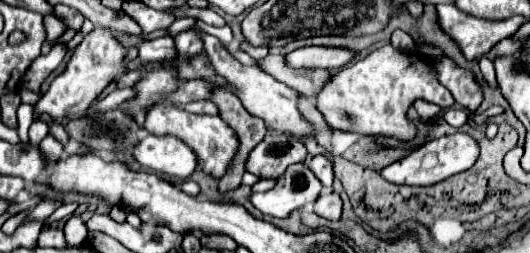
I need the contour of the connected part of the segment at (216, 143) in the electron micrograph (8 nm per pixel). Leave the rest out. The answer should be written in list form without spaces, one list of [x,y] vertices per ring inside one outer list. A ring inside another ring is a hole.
[[[158,104],[158,108],[150,108],[150,112],[146,112],[146,114],[148,116],[146,116],[144,128],[150,134],[180,138],[196,154],[198,170],[206,172],[212,178],[222,176],[222,172],[226,170],[226,164],[230,162],[230,156],[234,156],[234,148],[238,146],[238,138],[234,136],[234,130],[220,116],[188,114],[184,110],[178,110],[174,106],[166,106],[166,104]]]

